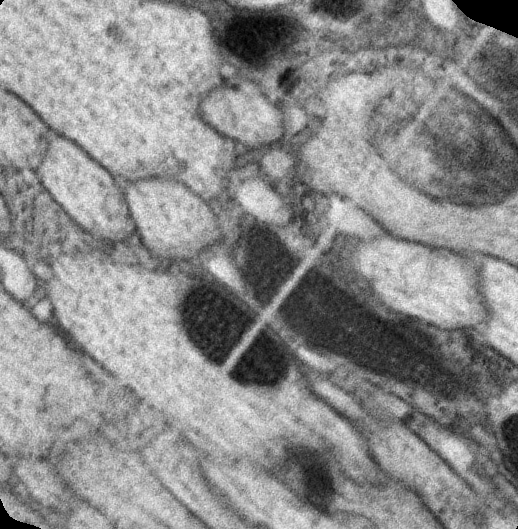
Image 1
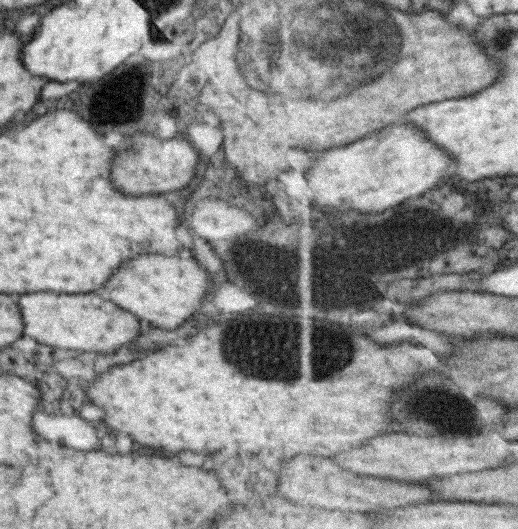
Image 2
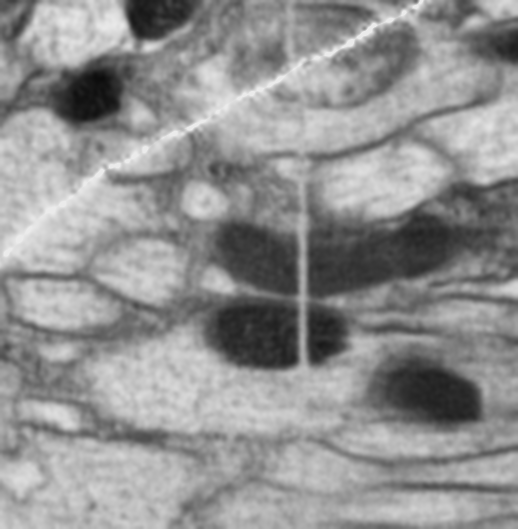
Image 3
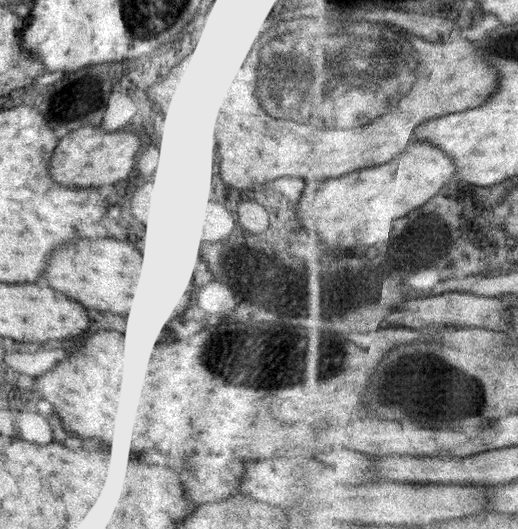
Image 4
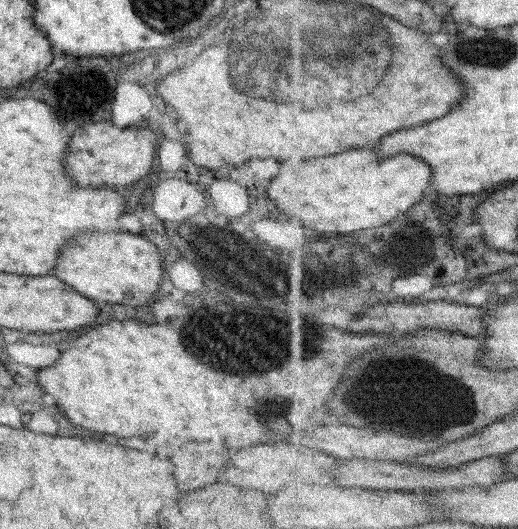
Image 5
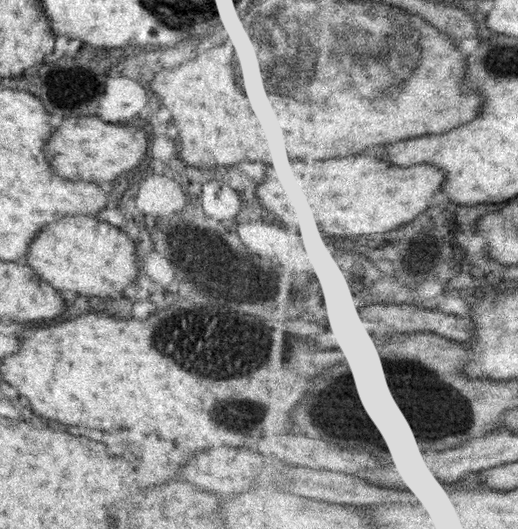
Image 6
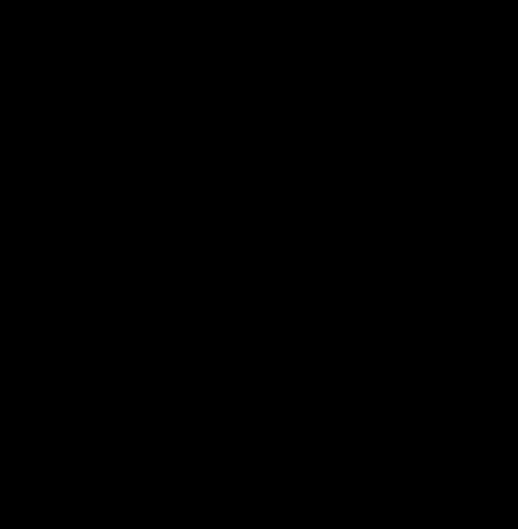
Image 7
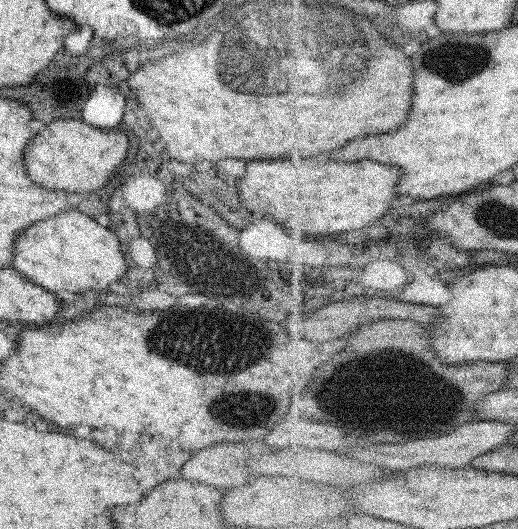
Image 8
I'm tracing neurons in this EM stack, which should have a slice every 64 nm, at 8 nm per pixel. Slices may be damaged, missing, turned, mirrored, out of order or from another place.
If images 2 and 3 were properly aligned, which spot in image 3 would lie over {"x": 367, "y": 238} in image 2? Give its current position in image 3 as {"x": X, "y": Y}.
{"x": 384, "y": 244}

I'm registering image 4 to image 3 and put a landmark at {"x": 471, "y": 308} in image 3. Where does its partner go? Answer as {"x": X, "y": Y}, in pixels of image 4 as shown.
{"x": 473, "y": 304}

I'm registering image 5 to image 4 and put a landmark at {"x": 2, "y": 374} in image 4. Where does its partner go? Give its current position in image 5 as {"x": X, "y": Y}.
{"x": 15, "y": 367}

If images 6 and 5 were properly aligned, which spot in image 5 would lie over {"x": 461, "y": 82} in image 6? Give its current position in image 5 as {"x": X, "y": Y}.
{"x": 427, "y": 77}

